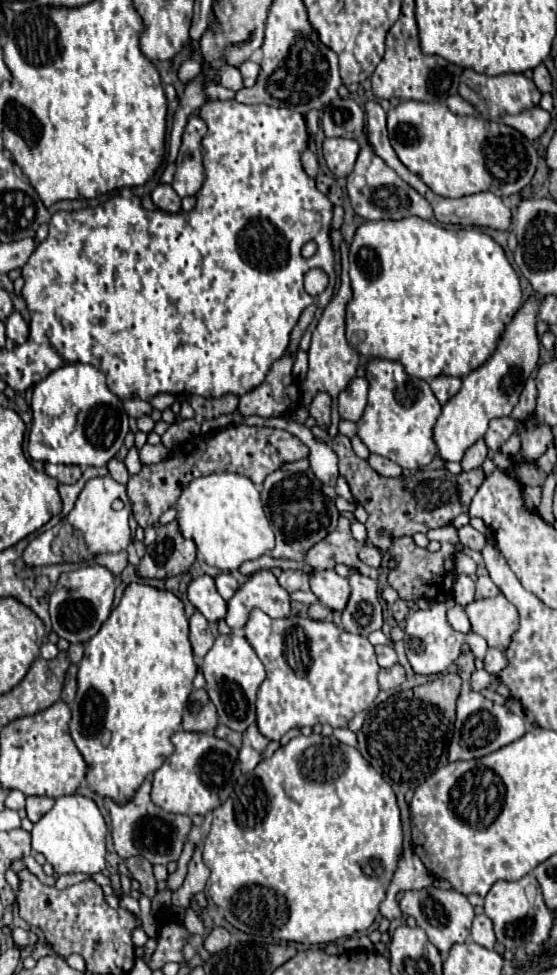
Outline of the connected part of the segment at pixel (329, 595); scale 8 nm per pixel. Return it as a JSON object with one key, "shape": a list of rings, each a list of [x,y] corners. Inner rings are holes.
{"shape":[[[314,570],[314,574],[310,576],[310,588],[314,596],[334,612],[342,612],[348,604],[348,578],[338,576],[334,570]]]}

